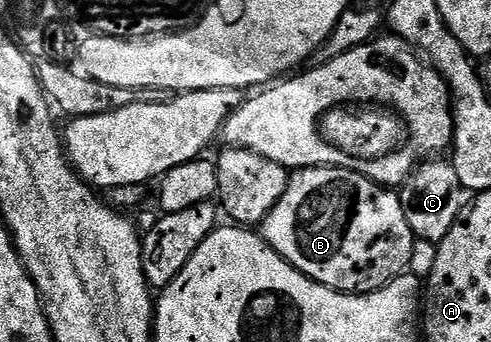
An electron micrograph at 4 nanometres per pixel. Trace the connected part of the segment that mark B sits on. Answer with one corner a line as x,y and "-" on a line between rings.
300,168
292,171
287,181
285,194
279,199
277,206
273,208
270,214
263,219
261,235
263,241
271,249
277,254
281,254
281,258
289,261
301,274
305,274
309,279
316,280
318,284
324,284
338,292
350,292
352,294
378,292
379,289
386,286
389,282
393,282
398,276
404,275
410,269
407,267
410,266
411,259
415,256
415,244
417,245
417,238
405,218
405,210
403,209
402,202
399,200
399,192
373,182
353,170
345,170
344,168

